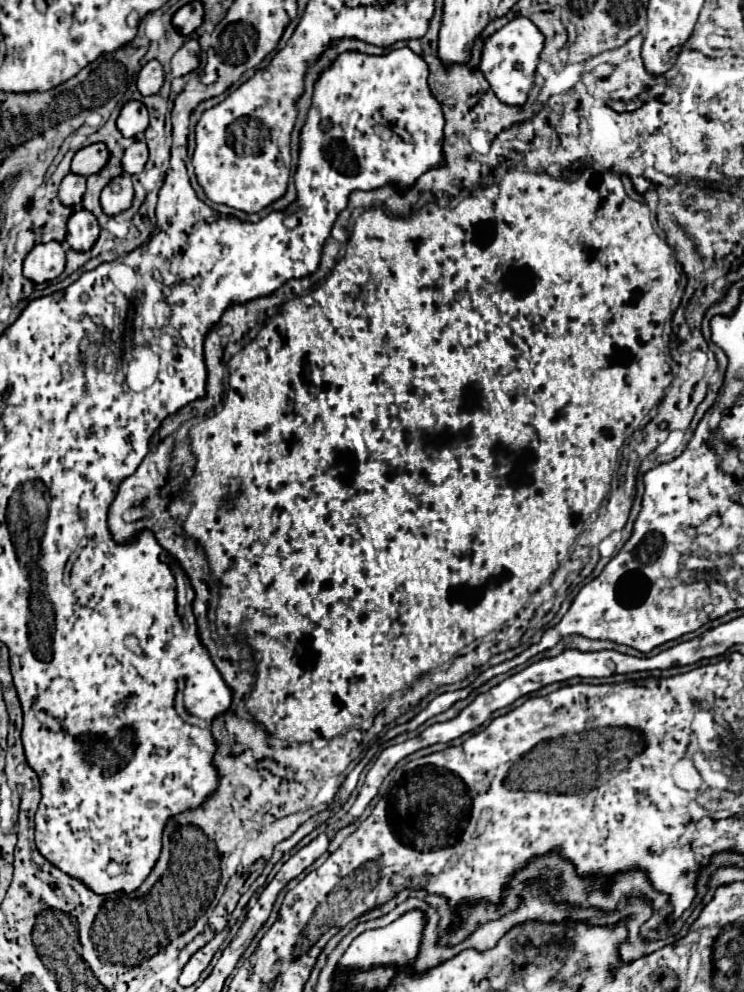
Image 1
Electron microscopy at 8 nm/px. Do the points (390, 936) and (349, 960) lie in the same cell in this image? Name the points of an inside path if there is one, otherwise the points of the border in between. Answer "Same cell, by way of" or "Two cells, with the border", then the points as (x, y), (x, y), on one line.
Same cell, by way of (369, 949)

